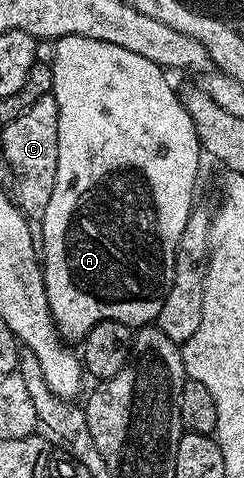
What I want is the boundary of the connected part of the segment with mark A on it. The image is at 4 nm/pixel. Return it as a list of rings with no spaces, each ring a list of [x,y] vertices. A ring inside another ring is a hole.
[[[68,35],[54,41],[56,59],[52,62],[54,88],[52,95],[58,108],[58,158],[56,159],[56,187],[52,187],[52,199],[40,219],[42,240],[40,242],[40,276],[46,288],[48,312],[54,316],[58,332],[70,343],[81,342],[86,332],[101,321],[119,321],[131,327],[146,327],[157,318],[160,307],[172,287],[176,247],[180,243],[180,234],[184,232],[184,223],[194,210],[196,198],[194,188],[198,185],[198,164],[204,158],[204,150],[198,142],[196,127],[182,105],[179,90],[170,86],[167,74],[161,65],[144,59],[144,55],[135,55],[116,47],[116,43],[104,43],[100,39],[88,39],[80,35]]]

